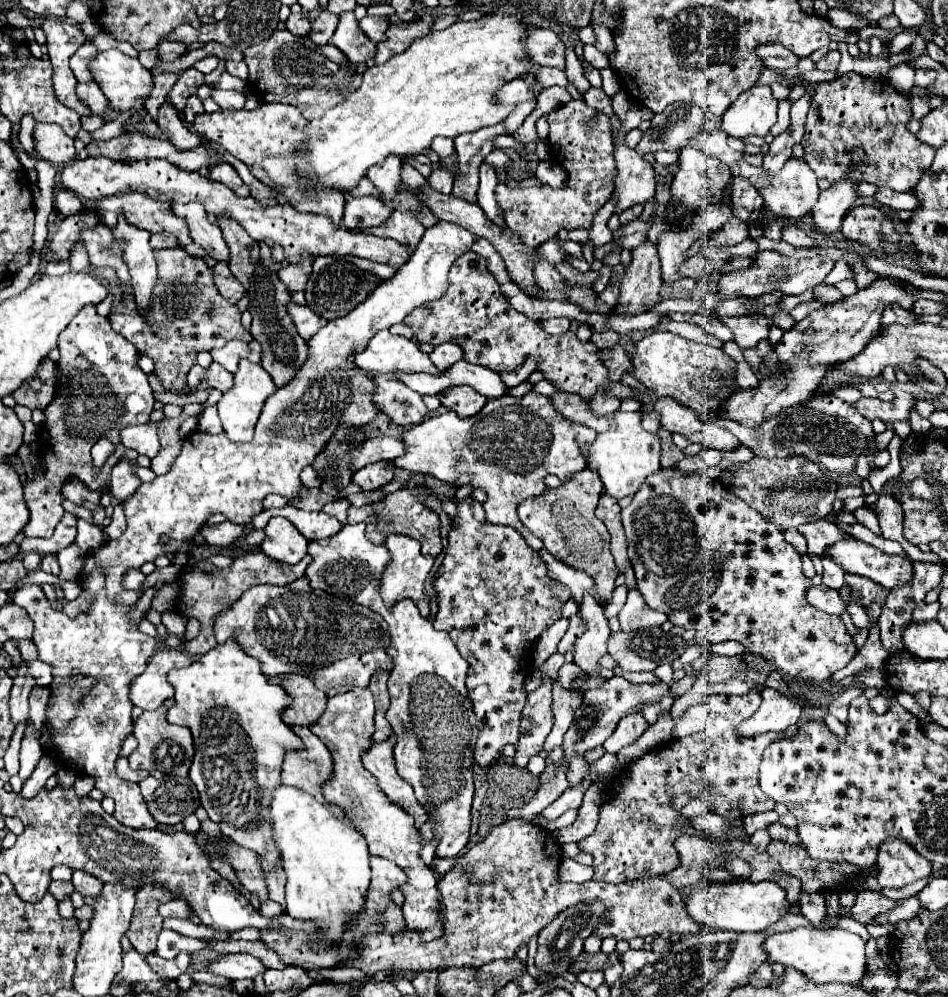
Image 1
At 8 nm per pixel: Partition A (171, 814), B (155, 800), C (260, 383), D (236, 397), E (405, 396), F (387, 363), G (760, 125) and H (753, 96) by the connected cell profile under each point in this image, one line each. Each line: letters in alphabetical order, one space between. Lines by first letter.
A B
C D
E
F
G H

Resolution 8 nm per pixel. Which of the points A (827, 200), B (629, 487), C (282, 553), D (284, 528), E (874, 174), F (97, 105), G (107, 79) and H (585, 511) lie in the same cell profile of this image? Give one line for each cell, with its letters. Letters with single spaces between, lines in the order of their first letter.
A
B
C D
E
F
G
H

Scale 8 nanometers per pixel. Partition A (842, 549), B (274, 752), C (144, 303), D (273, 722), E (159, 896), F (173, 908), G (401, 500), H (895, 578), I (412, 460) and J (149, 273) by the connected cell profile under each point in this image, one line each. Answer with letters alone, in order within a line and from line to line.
A H
B D
C J
E
F
G
I

